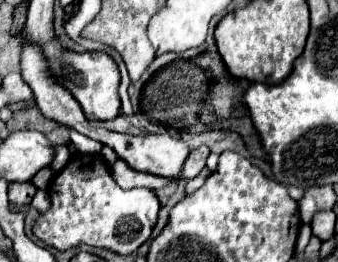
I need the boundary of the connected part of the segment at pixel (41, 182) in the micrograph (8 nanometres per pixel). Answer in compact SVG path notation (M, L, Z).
M44 167L44 171L38 171L38 173L36 173L36 179L32 179L32 183L34 183L38 189L48 189L52 177L54 177L54 171L52 171L50 167Z

